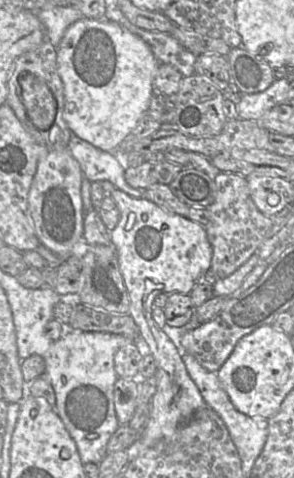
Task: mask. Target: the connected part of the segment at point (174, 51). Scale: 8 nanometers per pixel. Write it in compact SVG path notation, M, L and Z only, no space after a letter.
M128 22L130 25L122 26L147 43L160 63L172 65L183 78L195 73L197 56L187 50L175 36L168 32L145 30Z

